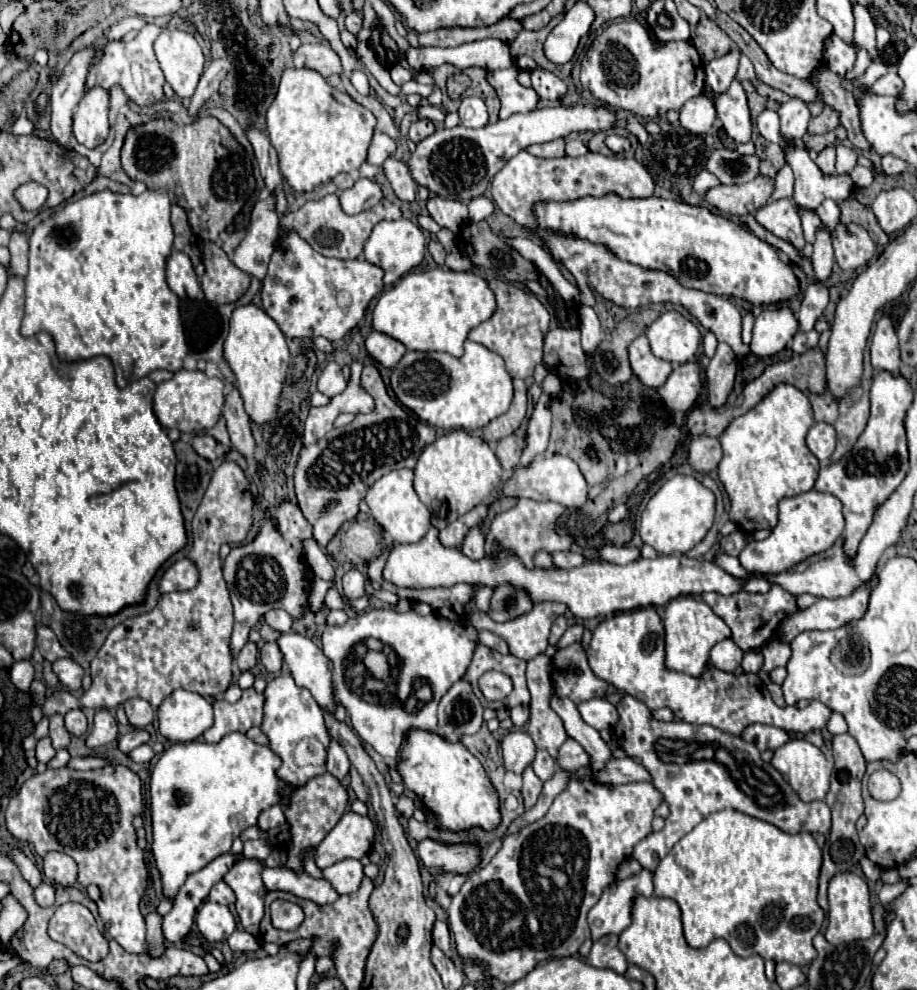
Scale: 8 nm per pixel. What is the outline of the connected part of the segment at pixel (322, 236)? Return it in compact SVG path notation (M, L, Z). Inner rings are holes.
M337 194L323 196L319 200L305 202L297 212L289 212L285 218L281 218L281 230L295 230L303 240L311 244L313 250L317 250L323 256L333 256L341 260L357 258L363 252L365 238L371 234L371 228L383 220L399 220L403 218L403 212L397 204L383 198L373 210L361 212L357 216L349 216L341 210Z

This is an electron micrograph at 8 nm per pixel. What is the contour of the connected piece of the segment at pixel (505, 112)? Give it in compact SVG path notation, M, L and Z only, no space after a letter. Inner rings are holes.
M513 66L509 70L495 70L487 74L489 84L497 90L497 96L501 100L501 120L517 112L531 112L541 100L533 88L525 88L517 82L517 72L517 66Z

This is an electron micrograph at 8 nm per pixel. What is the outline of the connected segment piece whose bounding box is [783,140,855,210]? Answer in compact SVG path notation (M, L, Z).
M787 140L783 152L785 152L787 164L795 174L793 198L799 206L815 210L825 198L841 202L851 196L855 186L851 176L837 174L831 178L823 178L817 164L809 158L809 152L805 146L799 146L795 140Z

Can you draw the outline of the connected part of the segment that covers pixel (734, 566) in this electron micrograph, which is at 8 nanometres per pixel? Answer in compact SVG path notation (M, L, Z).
M719 554L719 556L717 556L717 564L719 564L723 570L727 570L729 574L733 574L733 576L747 576L747 572L741 568L739 560L733 558L733 556Z

